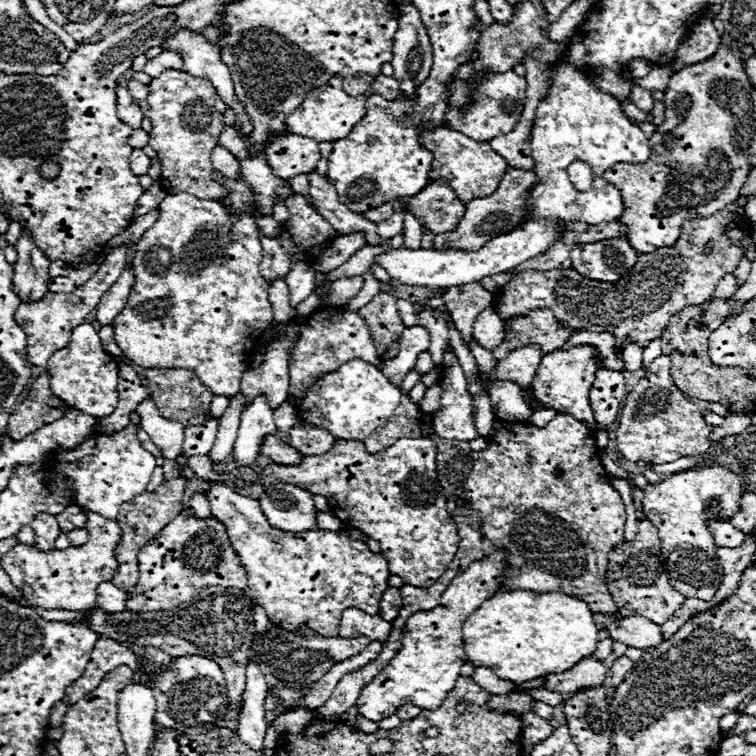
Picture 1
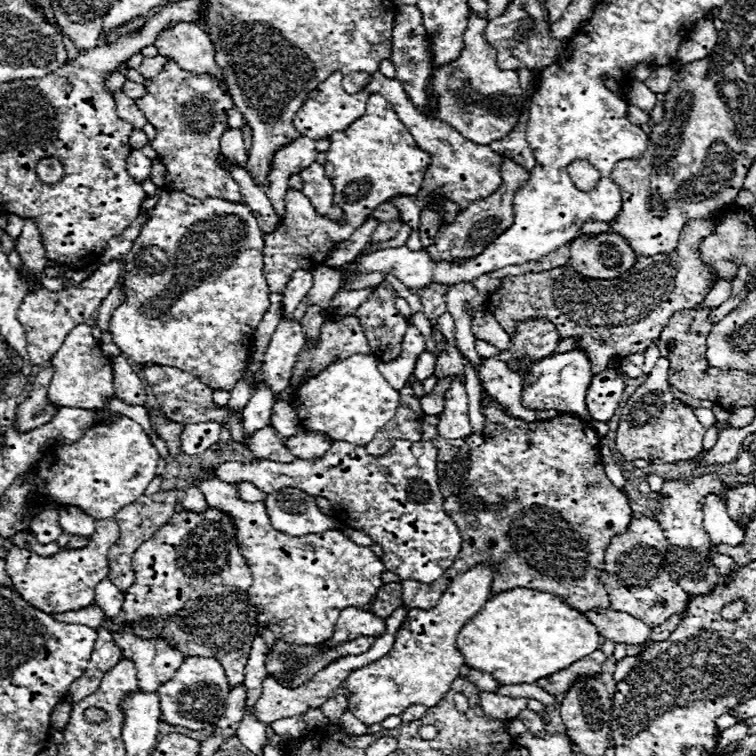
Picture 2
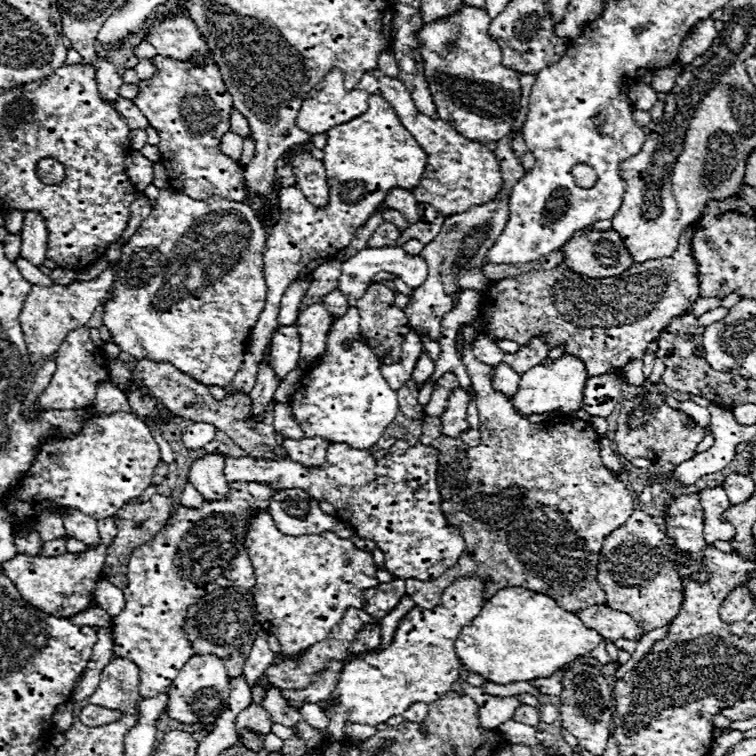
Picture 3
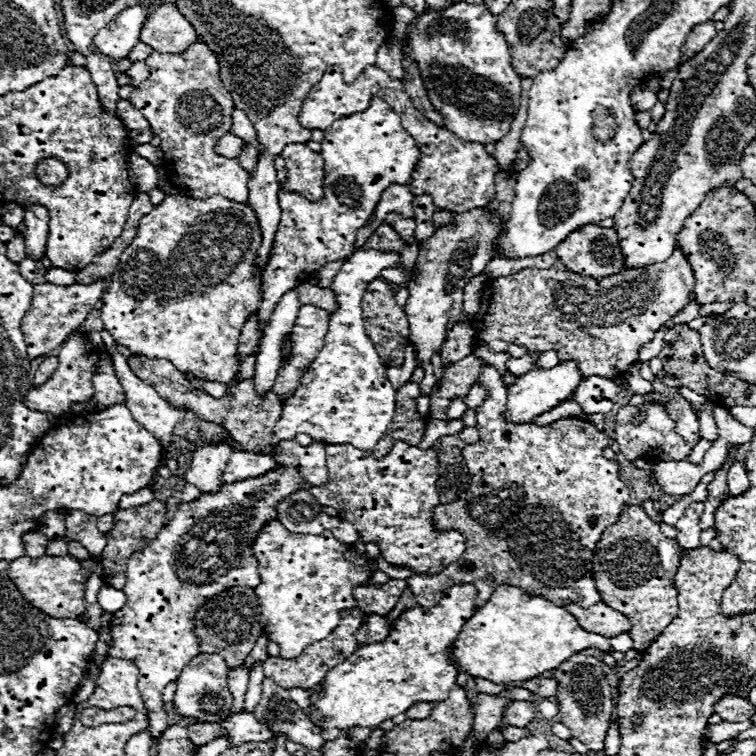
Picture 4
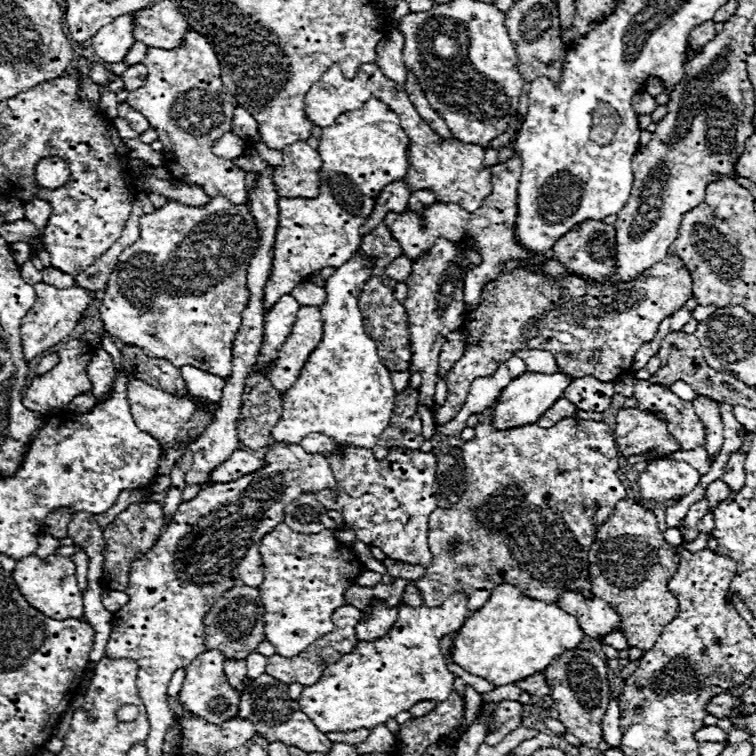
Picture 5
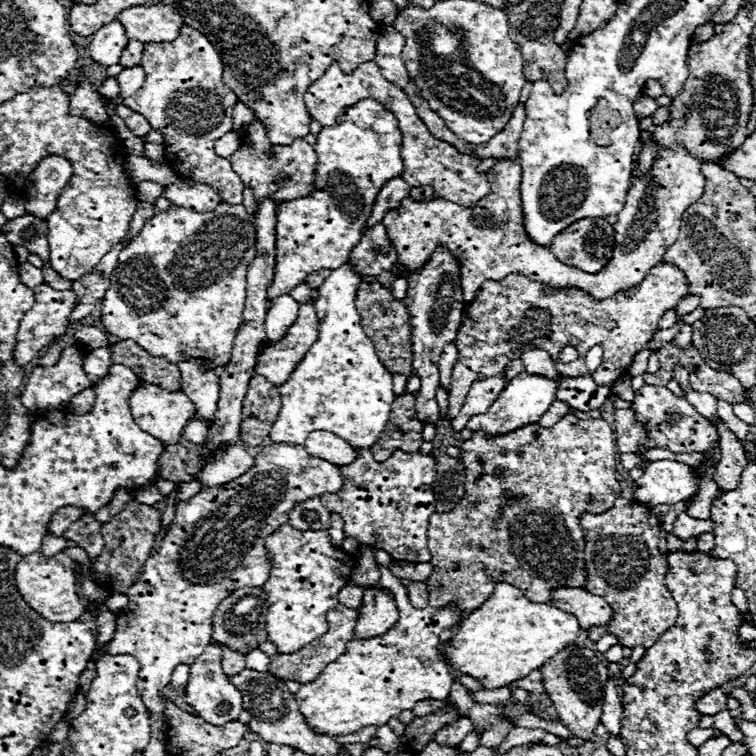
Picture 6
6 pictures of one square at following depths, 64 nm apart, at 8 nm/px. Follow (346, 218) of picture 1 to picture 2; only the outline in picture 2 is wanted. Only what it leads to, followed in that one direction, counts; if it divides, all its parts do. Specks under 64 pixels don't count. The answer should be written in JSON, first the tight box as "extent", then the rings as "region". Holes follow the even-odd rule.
{"extent":[300,164,344,222],"region":[[[312,164],[310,168],[302,170],[300,176],[304,180],[302,192],[310,198],[316,212],[330,218],[330,220],[344,222],[344,210],[336,208],[336,204],[334,204],[334,186],[326,178],[324,168],[320,164]]]}

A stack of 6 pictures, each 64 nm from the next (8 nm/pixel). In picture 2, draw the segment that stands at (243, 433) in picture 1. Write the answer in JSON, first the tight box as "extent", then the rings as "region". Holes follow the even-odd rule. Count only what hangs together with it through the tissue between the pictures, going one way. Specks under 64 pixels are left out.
{"extent":[242,384,274,436],"region":[[[260,384],[252,392],[252,398],[242,412],[242,424],[244,424],[246,436],[252,436],[256,430],[260,430],[264,426],[270,426],[272,404],[274,404],[274,398],[272,398],[270,388],[266,384]]]}

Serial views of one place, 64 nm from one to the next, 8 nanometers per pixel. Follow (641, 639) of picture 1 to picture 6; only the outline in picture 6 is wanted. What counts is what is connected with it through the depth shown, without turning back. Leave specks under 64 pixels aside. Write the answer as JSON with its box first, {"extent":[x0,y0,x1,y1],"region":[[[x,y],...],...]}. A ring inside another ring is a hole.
{"extent":[550,588,612,630],"region":[[[556,588],[552,592],[550,604],[560,606],[560,610],[568,610],[568,614],[574,614],[582,630],[606,626],[612,620],[610,606],[600,596],[594,596],[582,588]]]}

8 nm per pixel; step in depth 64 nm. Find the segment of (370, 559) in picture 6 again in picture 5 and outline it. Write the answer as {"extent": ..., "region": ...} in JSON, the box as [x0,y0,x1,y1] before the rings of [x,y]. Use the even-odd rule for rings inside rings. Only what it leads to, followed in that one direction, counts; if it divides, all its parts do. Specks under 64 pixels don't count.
{"extent":[356,568,382,586],"region":[[[364,568],[364,574],[360,574],[360,578],[358,578],[356,584],[360,584],[360,586],[376,586],[378,582],[382,582],[382,574]]]}

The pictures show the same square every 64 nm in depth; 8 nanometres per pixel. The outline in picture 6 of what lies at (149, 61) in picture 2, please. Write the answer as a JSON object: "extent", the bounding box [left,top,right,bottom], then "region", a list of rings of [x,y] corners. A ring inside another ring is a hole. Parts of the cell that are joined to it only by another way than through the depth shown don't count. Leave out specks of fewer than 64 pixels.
{"extent":[116,66,144,98],"region":[[[132,66],[132,68],[124,68],[116,80],[120,84],[120,96],[126,98],[128,94],[134,94],[142,84],[144,84],[144,68],[142,66]]]}

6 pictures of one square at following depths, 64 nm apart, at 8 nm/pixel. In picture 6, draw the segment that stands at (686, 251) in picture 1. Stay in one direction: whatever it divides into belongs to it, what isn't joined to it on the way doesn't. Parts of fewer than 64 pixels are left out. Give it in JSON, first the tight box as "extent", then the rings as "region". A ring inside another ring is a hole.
{"extent":[446,262,688,420],"region":[[[668,262],[654,266],[642,284],[620,290],[606,300],[596,300],[576,288],[552,290],[522,274],[508,274],[498,282],[484,282],[476,298],[464,306],[464,318],[456,338],[458,360],[448,388],[450,410],[446,420],[452,420],[460,412],[474,380],[500,374],[512,358],[520,358],[522,352],[536,348],[546,350],[556,364],[560,350],[564,346],[574,346],[580,364],[556,364],[558,374],[570,378],[590,374],[600,386],[612,386],[628,372],[634,354],[648,346],[664,312],[676,308],[684,296],[688,296],[686,276],[676,264]],[[592,346],[604,348],[602,364],[594,372],[590,372],[584,362],[586,352]]]}

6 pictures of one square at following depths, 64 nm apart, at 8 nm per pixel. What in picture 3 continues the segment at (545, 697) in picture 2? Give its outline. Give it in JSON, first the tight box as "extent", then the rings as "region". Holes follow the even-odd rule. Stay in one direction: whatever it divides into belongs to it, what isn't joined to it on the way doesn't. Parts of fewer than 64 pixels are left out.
{"extent":[484,682,542,698],"region":[[[488,682],[484,686],[484,690],[488,694],[492,694],[492,696],[518,696],[518,694],[532,694],[536,698],[542,696],[542,692],[536,690],[528,682],[514,682],[514,684],[494,684],[494,682]]]}

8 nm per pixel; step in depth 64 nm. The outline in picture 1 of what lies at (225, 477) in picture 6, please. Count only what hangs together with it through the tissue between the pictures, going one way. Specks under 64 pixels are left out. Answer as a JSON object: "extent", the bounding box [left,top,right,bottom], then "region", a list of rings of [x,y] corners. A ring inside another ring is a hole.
{"extent":[188,438,458,588],"region":[[[400,438],[394,446],[378,452],[378,454],[366,454],[362,442],[336,442],[332,450],[320,454],[320,456],[308,456],[298,466],[280,466],[272,464],[264,470],[266,480],[262,486],[272,486],[276,482],[288,482],[298,484],[300,488],[306,488],[312,494],[326,496],[330,502],[330,508],[334,512],[342,512],[342,522],[350,528],[358,528],[366,536],[374,538],[380,544],[380,550],[384,552],[384,558],[388,558],[390,572],[400,576],[404,584],[412,584],[418,588],[432,586],[448,568],[452,562],[456,550],[458,550],[458,528],[454,520],[450,518],[450,512],[446,508],[446,496],[442,486],[438,484],[436,476],[436,446],[430,438]],[[207,455],[192,456],[188,458],[189,467],[197,476],[212,482],[222,482],[222,475],[216,475],[212,470],[212,465]]]}

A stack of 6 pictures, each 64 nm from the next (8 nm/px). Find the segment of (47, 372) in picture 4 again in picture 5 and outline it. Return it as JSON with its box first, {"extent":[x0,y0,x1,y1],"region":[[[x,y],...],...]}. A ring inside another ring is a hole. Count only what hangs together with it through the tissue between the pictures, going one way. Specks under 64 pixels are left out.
{"extent":[36,354,58,374],"region":[[[46,354],[46,356],[40,360],[40,364],[38,364],[38,368],[36,368],[36,374],[46,374],[46,372],[50,372],[56,364],[58,364],[58,354]]]}

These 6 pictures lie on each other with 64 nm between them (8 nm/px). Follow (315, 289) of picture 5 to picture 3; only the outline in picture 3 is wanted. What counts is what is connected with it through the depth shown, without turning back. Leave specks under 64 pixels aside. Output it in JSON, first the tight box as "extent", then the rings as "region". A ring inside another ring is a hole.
{"extent":[324,290,350,318],"region":[[[334,290],[324,298],[324,306],[328,308],[328,312],[336,318],[336,316],[342,316],[348,312],[348,306],[350,302],[346,297],[338,290]]]}

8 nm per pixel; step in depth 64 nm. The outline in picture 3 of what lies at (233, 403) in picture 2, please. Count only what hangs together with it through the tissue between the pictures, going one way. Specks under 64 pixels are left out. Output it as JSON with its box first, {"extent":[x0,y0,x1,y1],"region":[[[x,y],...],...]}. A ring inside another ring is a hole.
{"extent":[230,96,426,394],"region":[[[370,96],[368,110],[346,122],[344,126],[334,126],[326,132],[328,142],[324,148],[324,166],[330,186],[330,202],[326,208],[312,206],[298,188],[280,190],[280,222],[268,230],[264,248],[264,278],[268,286],[268,306],[262,310],[256,326],[252,328],[252,338],[244,354],[240,372],[236,374],[230,390],[242,390],[250,394],[256,382],[264,350],[278,326],[280,298],[292,280],[300,274],[310,274],[324,262],[330,262],[336,250],[348,246],[356,230],[376,212],[392,188],[414,190],[420,184],[426,152],[416,144],[410,132],[400,124],[392,106],[380,98]],[[304,264],[304,266],[298,266]]]}

